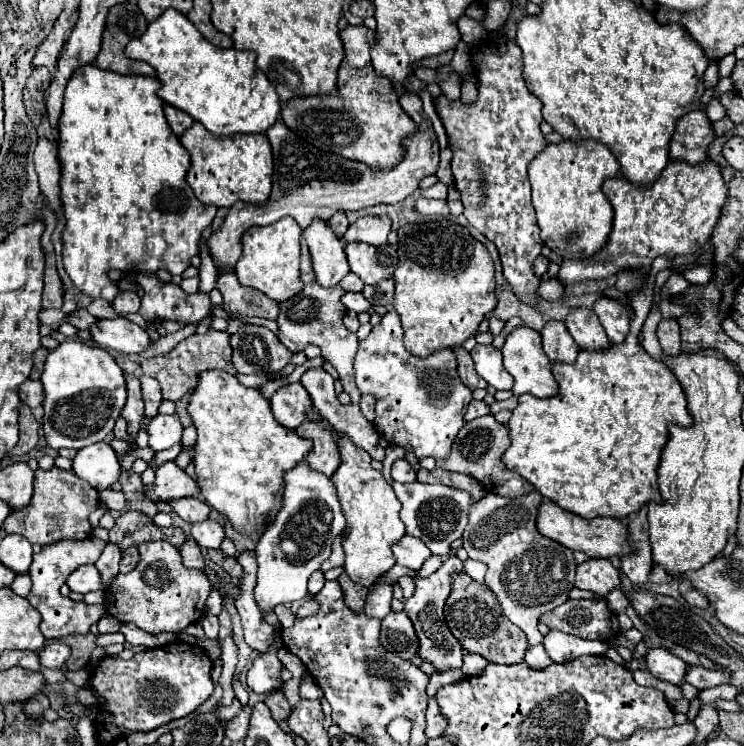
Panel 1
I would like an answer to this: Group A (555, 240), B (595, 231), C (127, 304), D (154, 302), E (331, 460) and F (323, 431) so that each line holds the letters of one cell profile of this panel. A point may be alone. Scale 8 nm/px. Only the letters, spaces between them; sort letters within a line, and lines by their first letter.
A B
C
D
E F

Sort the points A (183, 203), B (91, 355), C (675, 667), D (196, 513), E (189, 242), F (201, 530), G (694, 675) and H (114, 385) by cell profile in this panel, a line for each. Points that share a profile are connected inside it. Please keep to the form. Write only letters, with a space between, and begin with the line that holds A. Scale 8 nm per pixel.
A E
B H
C
D
F
G

